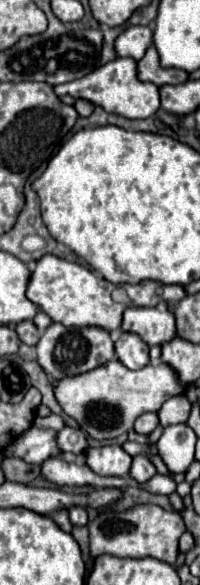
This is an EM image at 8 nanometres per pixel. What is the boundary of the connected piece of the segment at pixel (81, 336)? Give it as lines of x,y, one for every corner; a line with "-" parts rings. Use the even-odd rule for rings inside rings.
50,324
46,332
42,334
40,342
36,344
38,350
38,362
44,368
48,376
54,380
64,376
74,376
88,372
108,360
112,360
114,354
114,342
110,340
110,332
104,328
66,328
62,324

